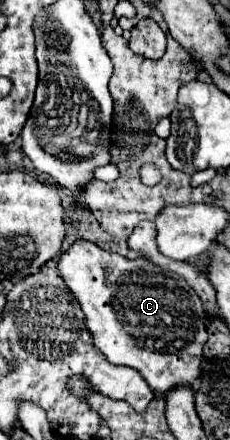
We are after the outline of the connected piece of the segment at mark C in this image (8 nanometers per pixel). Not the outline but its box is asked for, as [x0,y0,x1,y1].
[58,241,208,393]

